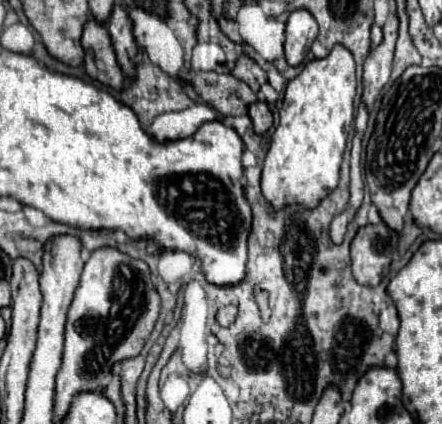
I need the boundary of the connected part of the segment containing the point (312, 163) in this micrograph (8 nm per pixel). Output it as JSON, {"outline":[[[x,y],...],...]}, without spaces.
{"outline":[[[336,43],[328,57],[308,61],[302,73],[288,81],[280,123],[262,169],[262,193],[272,207],[298,203],[312,209],[338,185],[342,153],[354,121],[354,97],[356,63],[342,43]]]}

